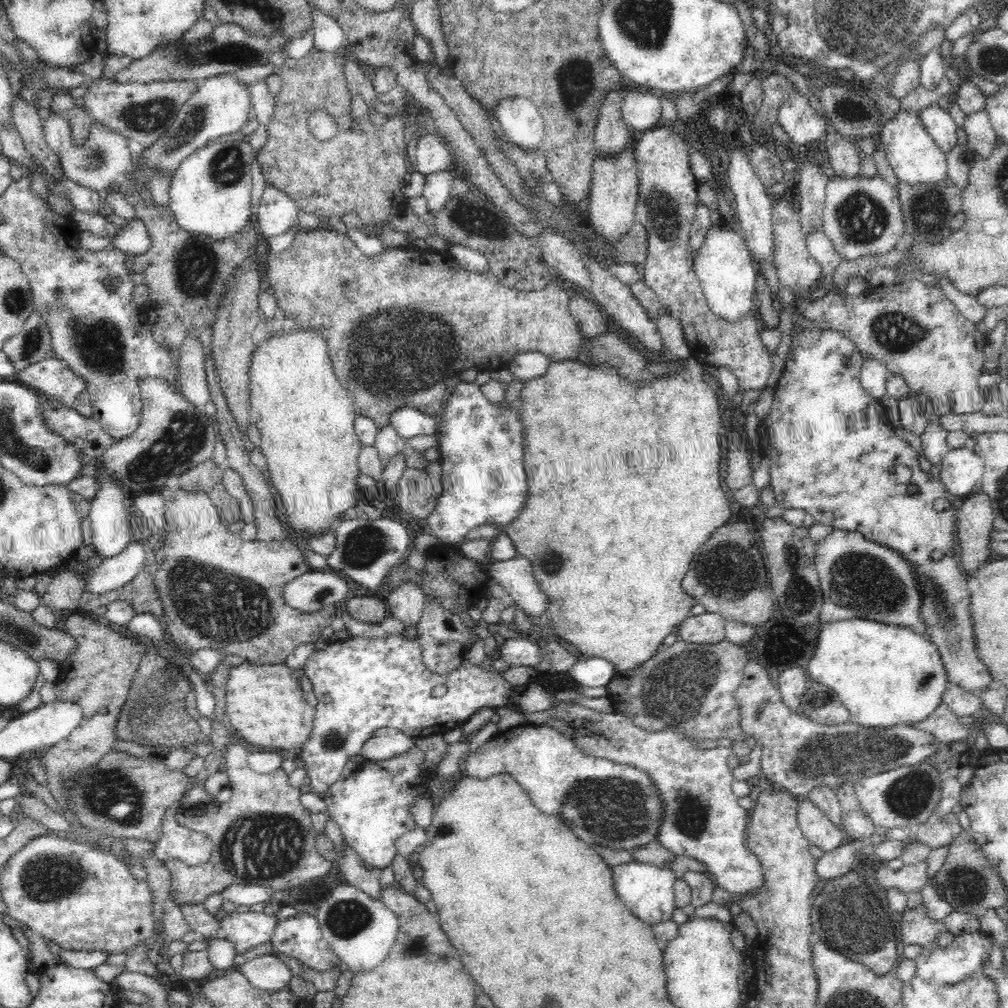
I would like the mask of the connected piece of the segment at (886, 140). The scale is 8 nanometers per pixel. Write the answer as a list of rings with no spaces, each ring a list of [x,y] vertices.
[[[902,108],[883,124],[878,136],[888,163],[894,169],[897,178],[908,184],[935,184],[947,177],[947,156],[935,143],[919,119],[919,112],[906,111]]]

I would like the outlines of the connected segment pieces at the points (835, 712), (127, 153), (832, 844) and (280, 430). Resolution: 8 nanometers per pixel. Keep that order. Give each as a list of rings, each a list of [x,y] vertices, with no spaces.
[[[818,692],[810,700],[803,700],[799,712],[815,723],[837,725],[850,721],[848,709],[833,693]]]
[[[51,112],[43,117],[43,131],[49,148],[60,158],[64,175],[68,180],[104,194],[116,183],[122,183],[125,179],[125,172],[130,166],[134,146],[123,134],[118,134],[102,122],[94,120],[89,128],[88,138],[82,140],[81,143],[76,143],[71,138],[68,118],[61,113]]]
[[[808,798],[801,799],[797,812],[799,827],[804,832],[810,845],[822,849],[824,853],[832,852],[846,841],[846,833],[831,821],[816,803]]]
[[[300,325],[288,333],[282,329],[265,339],[252,354],[249,372],[249,416],[262,434],[262,454],[270,466],[270,482],[278,490],[286,516],[294,530],[308,530],[312,534],[329,532],[336,518],[356,507],[360,490],[356,486],[358,457],[361,442],[355,432],[354,404],[333,370],[328,343],[322,333],[302,329]]]

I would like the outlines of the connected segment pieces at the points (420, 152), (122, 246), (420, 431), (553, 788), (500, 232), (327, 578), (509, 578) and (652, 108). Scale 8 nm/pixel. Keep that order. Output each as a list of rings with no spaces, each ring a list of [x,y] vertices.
[[[438,133],[423,135],[416,147],[416,164],[412,164],[410,170],[416,170],[424,175],[450,170],[452,153],[444,142],[444,138]]]
[[[137,218],[128,219],[124,226],[119,227],[117,235],[111,238],[114,247],[130,256],[149,252],[151,243],[147,226]]]
[[[402,407],[392,413],[389,426],[406,440],[414,436],[435,434],[440,425],[440,416],[429,416],[412,407]]]
[[[529,723],[498,731],[470,754],[462,769],[472,778],[511,774],[538,810],[562,814],[574,835],[594,846],[631,851],[658,840],[663,804],[650,775],[624,762],[584,754],[553,727]]]
[[[470,187],[464,194],[450,197],[443,209],[428,212],[424,215],[433,215],[431,230],[437,232],[442,238],[446,238],[450,244],[458,244],[483,254],[488,259],[488,270],[494,273],[500,282],[508,288],[521,291],[540,290],[550,282],[550,271],[542,256],[542,249],[534,237],[528,237],[520,233],[506,217],[506,213],[494,203],[490,196],[486,195],[480,187]]]
[[[334,570],[305,572],[283,586],[283,599],[287,605],[306,614],[349,596],[345,577]]]
[[[515,555],[502,562],[491,560],[488,576],[504,587],[513,604],[527,616],[544,616],[544,610],[548,610],[548,598],[544,598],[544,592],[540,586],[536,586],[536,580],[532,578],[532,566],[526,558]]]
[[[624,92],[624,102],[620,102],[621,116],[624,124],[633,131],[650,130],[652,126],[660,126],[662,106],[660,94],[655,92]]]

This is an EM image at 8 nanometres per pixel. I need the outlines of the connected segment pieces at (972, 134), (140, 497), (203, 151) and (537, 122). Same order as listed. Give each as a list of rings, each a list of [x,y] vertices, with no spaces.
[[[984,108],[965,116],[964,124],[967,145],[972,153],[988,158],[996,144],[997,134],[993,129],[988,111]]]
[[[158,490],[136,493],[132,496],[133,508],[146,518],[152,540],[158,541],[164,532],[166,502]]]
[[[218,137],[212,145],[196,149],[176,169],[169,186],[169,209],[180,228],[223,241],[232,238],[250,220],[250,192],[255,151],[250,143]]]
[[[504,98],[496,106],[495,120],[505,137],[524,150],[533,150],[544,142],[543,115],[528,98]]]

